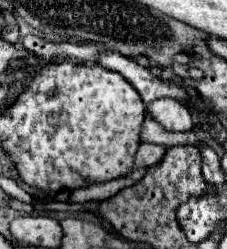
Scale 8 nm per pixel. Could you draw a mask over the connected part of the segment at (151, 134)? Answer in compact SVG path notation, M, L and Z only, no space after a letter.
M146 115L143 127L141 127L141 135L139 135L141 141L149 141L149 143L157 143L157 145L199 145L199 139L195 137L195 133L167 131L157 121L153 121L151 115Z

